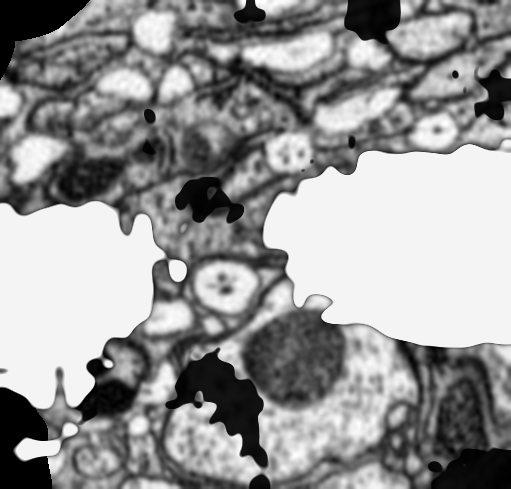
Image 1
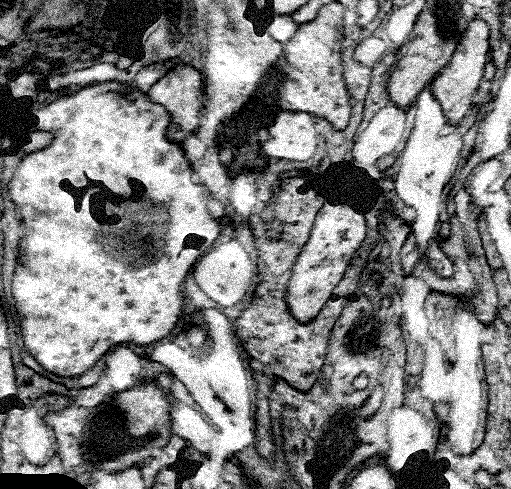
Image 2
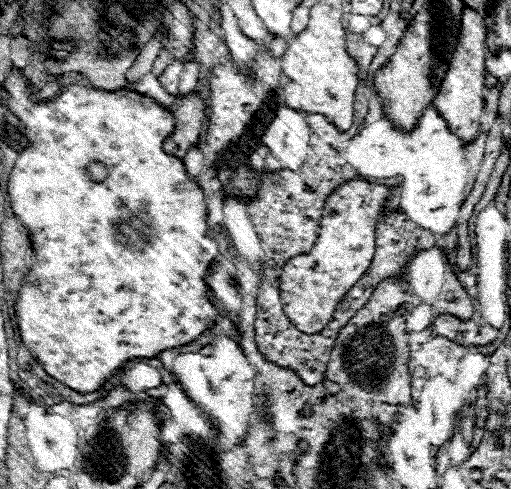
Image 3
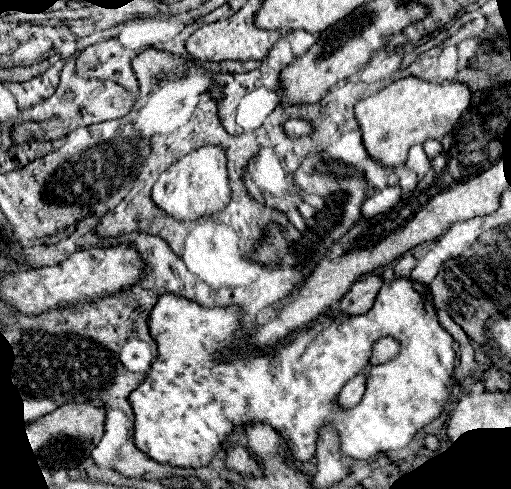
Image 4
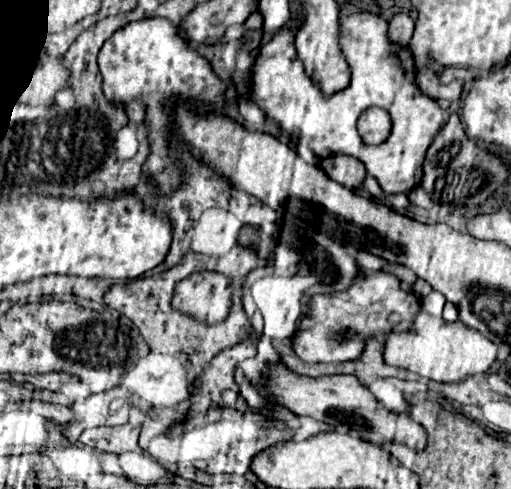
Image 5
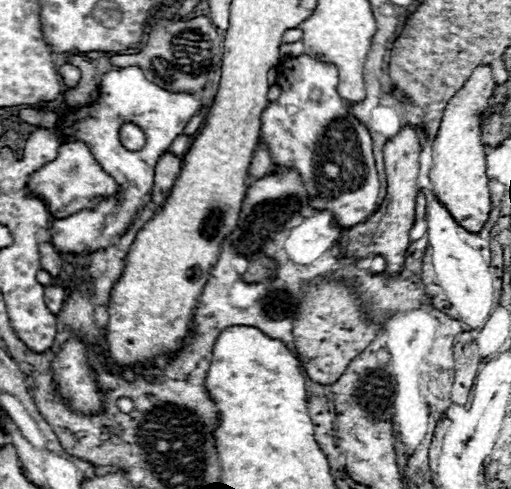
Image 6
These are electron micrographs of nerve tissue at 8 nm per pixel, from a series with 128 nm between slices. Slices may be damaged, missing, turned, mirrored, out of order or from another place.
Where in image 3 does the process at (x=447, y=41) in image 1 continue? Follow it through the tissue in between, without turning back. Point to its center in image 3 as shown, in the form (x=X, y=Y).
(x=460, y=101)

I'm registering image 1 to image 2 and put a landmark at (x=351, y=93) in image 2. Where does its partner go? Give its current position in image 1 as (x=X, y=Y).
(x=399, y=144)

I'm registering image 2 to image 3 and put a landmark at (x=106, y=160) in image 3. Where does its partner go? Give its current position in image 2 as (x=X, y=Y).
(x=102, y=162)

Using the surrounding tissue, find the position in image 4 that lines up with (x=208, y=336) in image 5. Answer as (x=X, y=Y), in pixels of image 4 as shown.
(x=203, y=144)

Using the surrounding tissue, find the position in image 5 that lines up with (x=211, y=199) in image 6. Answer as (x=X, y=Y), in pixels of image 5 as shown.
(x=312, y=207)

